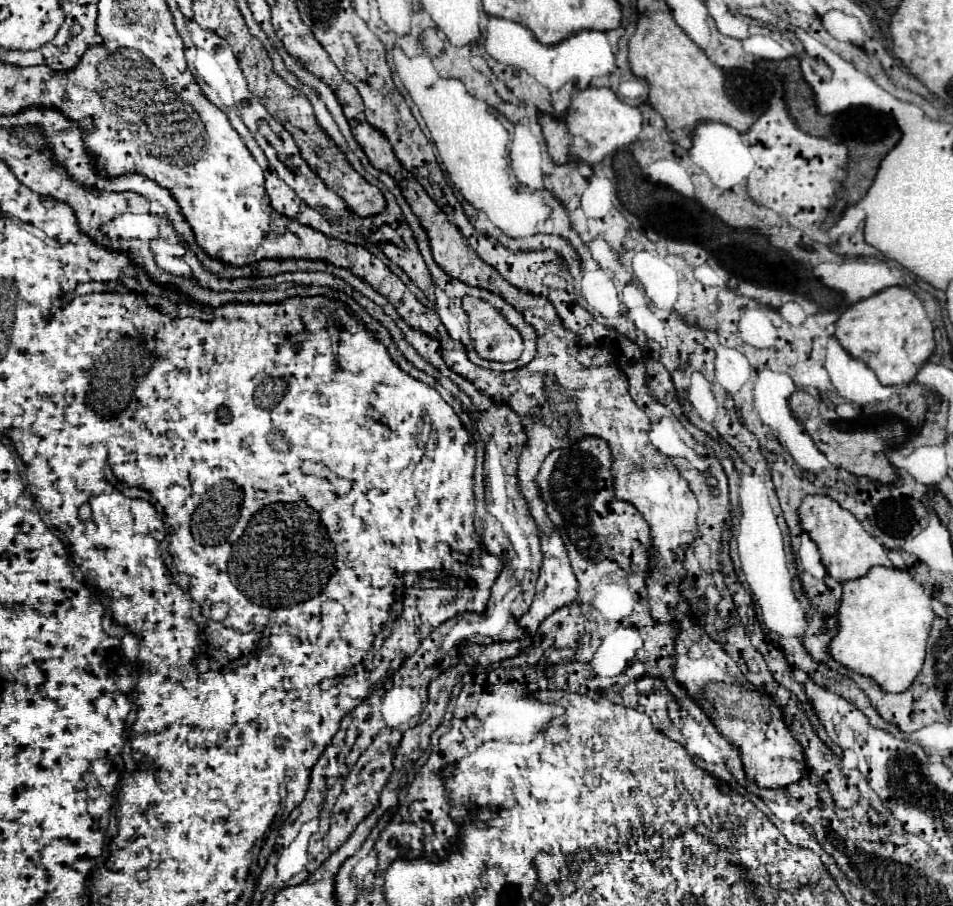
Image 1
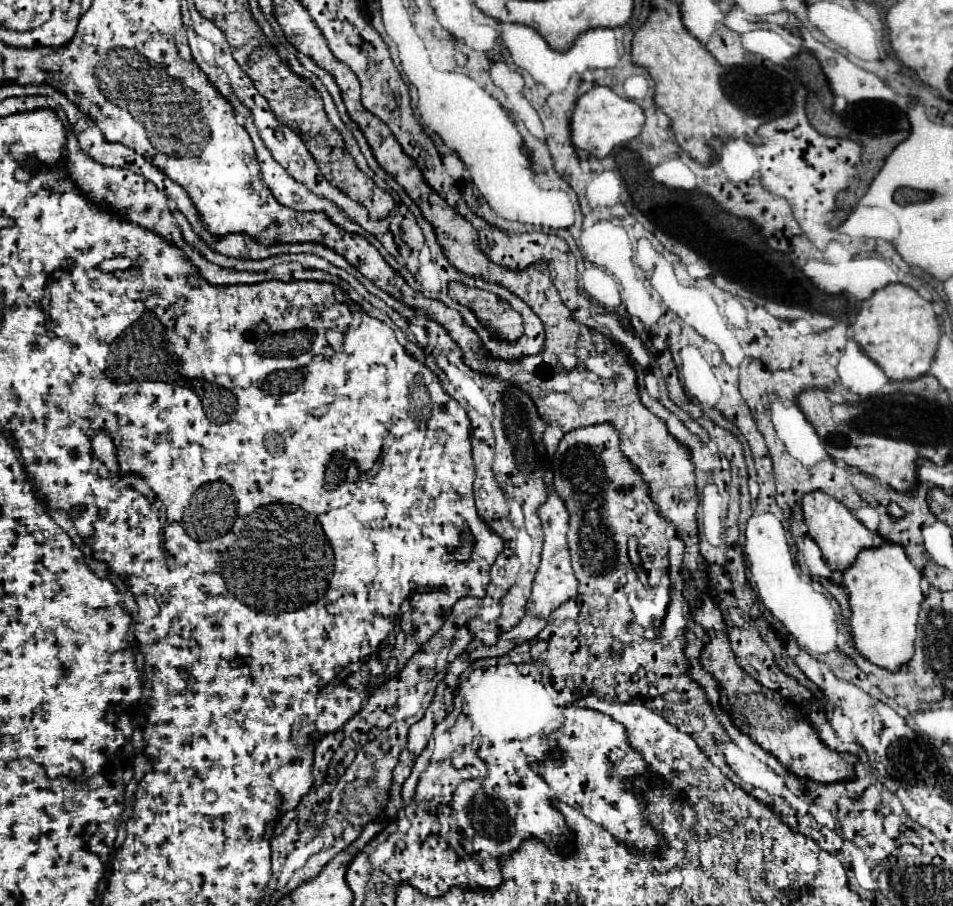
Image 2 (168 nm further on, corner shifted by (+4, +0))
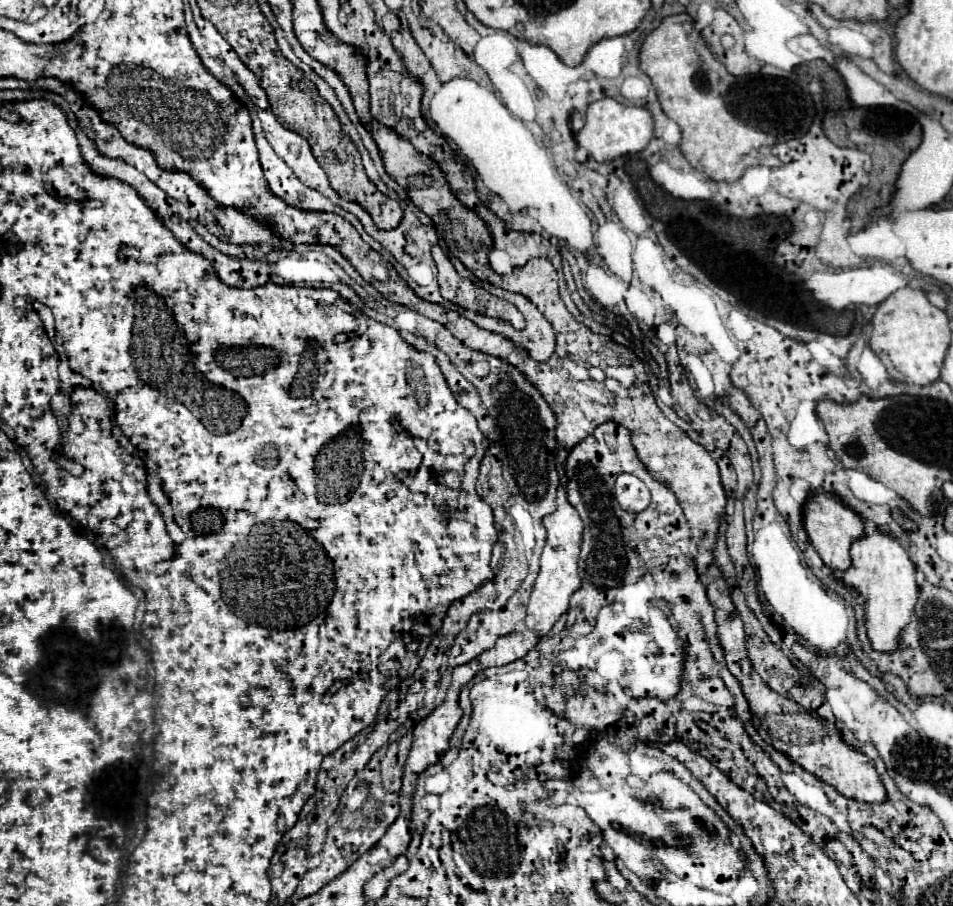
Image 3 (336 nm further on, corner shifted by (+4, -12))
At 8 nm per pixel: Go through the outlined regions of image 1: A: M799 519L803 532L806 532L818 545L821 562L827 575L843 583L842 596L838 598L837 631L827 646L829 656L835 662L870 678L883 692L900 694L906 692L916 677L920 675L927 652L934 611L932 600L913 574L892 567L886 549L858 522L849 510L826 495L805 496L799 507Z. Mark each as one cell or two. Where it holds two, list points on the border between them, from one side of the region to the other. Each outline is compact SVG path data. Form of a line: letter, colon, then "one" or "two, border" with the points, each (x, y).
A: two, border (892, 568), (876, 565), (860, 577), (843, 583)

